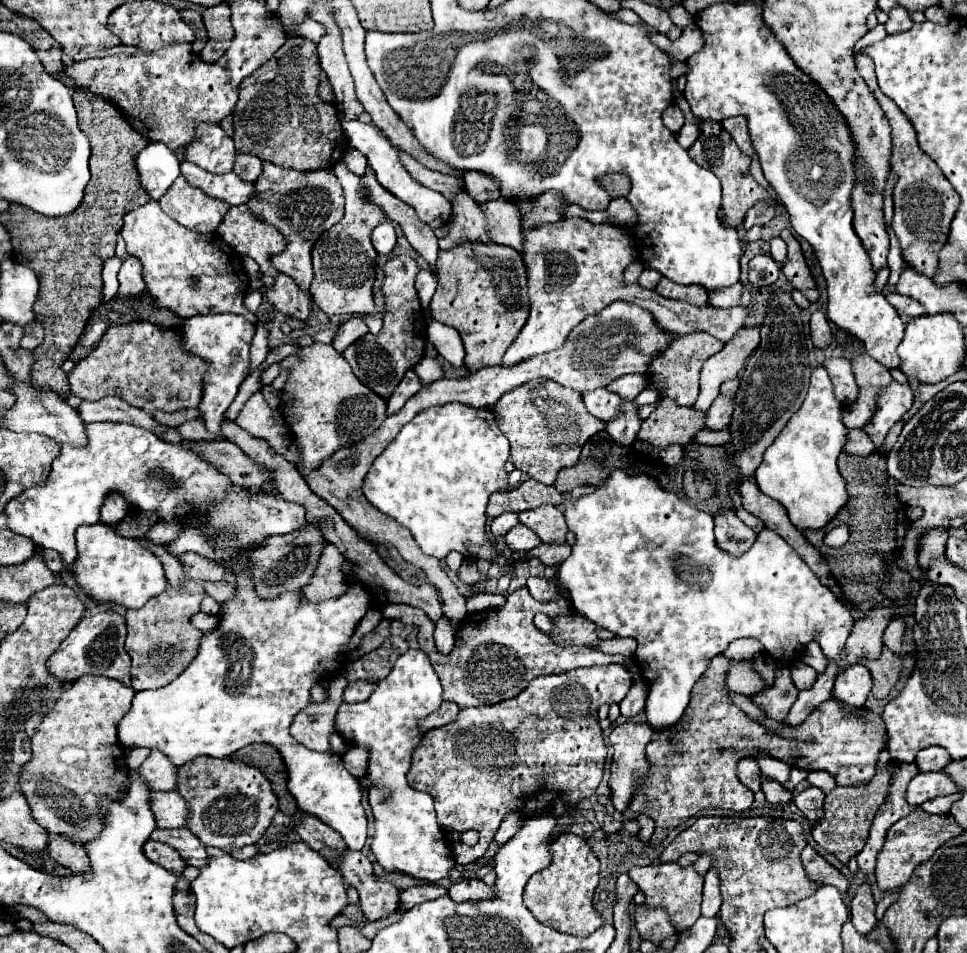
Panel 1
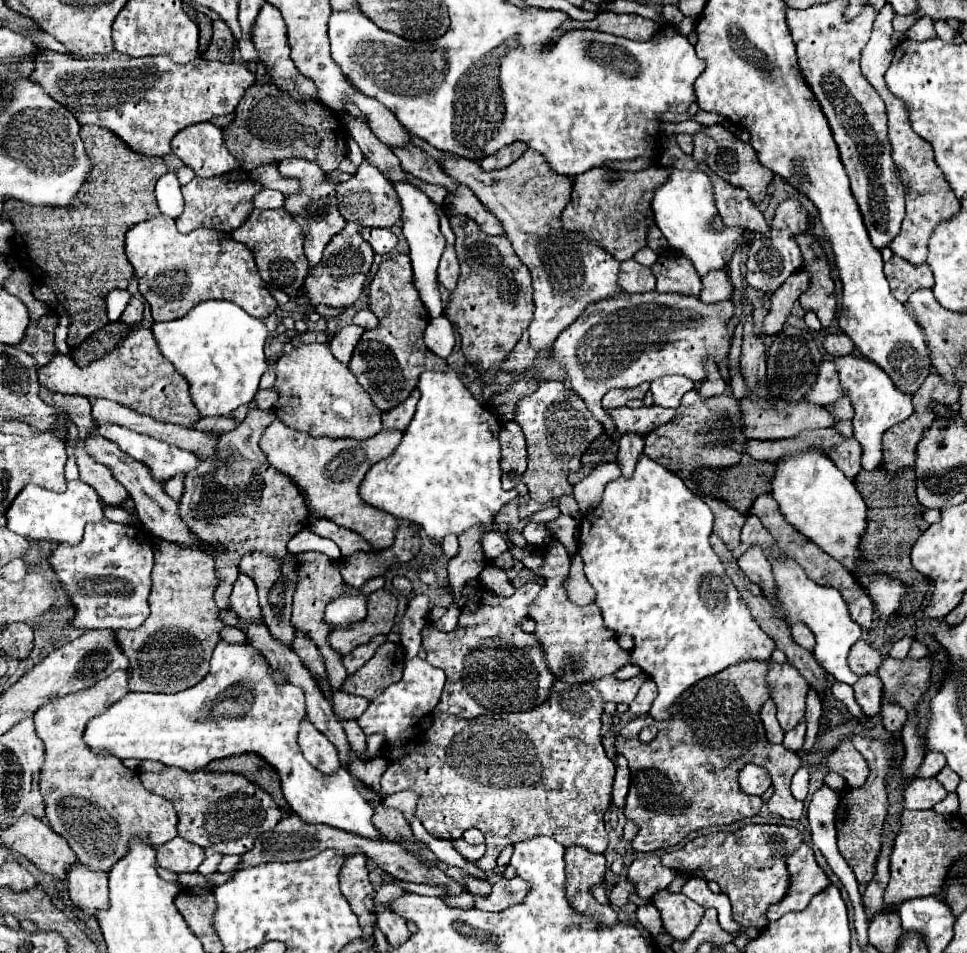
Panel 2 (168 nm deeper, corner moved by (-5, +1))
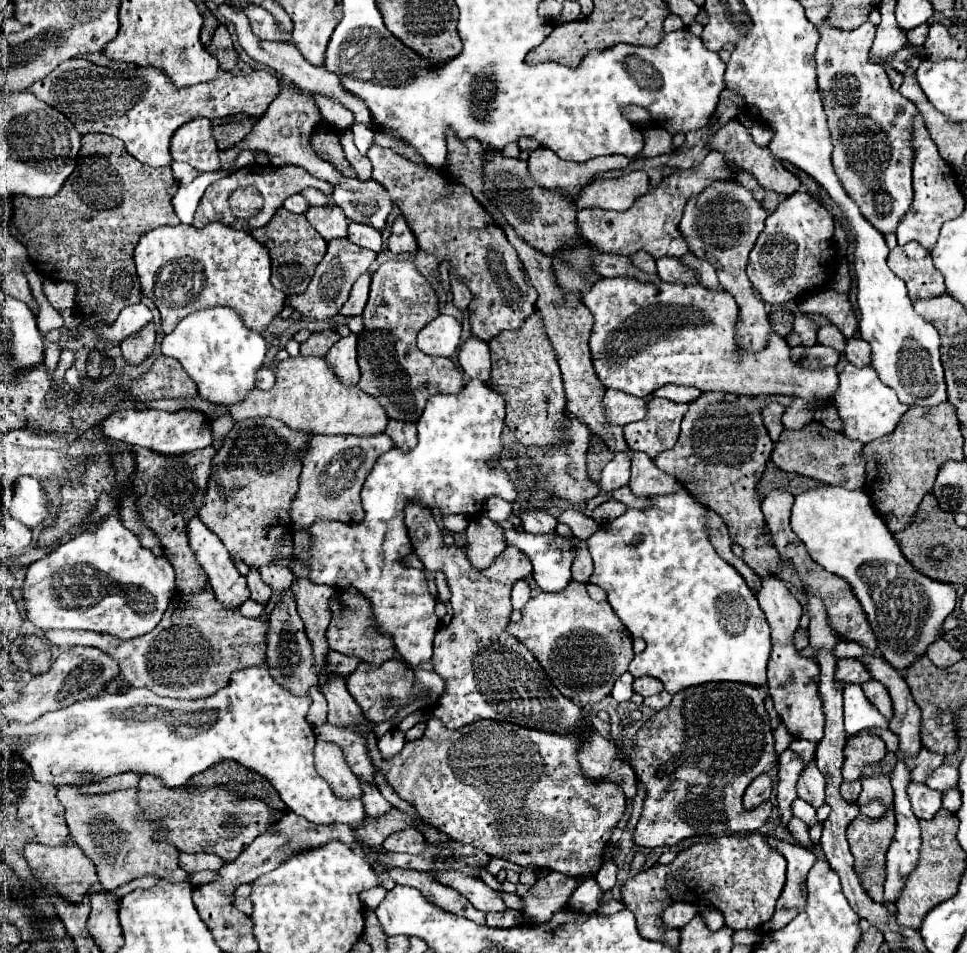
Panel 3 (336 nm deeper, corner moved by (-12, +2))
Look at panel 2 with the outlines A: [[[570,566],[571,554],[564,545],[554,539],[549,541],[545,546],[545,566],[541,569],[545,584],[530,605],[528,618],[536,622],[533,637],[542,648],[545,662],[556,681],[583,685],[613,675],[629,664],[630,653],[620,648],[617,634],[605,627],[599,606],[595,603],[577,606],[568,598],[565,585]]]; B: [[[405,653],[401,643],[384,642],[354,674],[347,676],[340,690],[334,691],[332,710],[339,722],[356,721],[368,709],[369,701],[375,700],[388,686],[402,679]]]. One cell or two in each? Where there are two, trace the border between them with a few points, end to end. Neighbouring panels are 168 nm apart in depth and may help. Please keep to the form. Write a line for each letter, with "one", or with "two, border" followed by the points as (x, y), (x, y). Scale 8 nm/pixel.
A: one
B: two, border (340, 690), (342, 689), (354, 696), (364, 697), (368, 701)

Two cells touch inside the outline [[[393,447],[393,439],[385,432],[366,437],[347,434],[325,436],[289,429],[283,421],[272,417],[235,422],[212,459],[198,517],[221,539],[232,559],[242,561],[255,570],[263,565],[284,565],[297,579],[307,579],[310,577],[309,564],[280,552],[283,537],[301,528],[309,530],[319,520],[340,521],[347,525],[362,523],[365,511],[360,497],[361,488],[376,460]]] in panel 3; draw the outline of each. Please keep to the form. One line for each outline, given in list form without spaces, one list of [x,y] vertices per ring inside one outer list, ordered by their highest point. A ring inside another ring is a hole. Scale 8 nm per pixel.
[[[248,418],[234,423],[212,459],[207,490],[205,490],[204,502],[199,509],[198,517],[211,532],[215,533],[215,536],[221,539],[231,558],[242,561],[249,568],[258,570],[263,565],[284,565],[297,579],[310,577],[309,564],[300,561],[293,555],[284,556],[280,552],[283,537],[295,531],[290,510],[299,488],[302,469],[300,453],[304,449],[308,435],[310,432],[289,429],[288,425],[285,425],[280,419]]]
[[[385,432],[366,437],[347,434],[308,435],[300,453],[302,469],[299,488],[290,510],[295,530],[309,530],[319,520],[340,521],[347,525],[362,523],[365,511],[360,497],[361,488],[376,460],[393,447],[393,439]]]

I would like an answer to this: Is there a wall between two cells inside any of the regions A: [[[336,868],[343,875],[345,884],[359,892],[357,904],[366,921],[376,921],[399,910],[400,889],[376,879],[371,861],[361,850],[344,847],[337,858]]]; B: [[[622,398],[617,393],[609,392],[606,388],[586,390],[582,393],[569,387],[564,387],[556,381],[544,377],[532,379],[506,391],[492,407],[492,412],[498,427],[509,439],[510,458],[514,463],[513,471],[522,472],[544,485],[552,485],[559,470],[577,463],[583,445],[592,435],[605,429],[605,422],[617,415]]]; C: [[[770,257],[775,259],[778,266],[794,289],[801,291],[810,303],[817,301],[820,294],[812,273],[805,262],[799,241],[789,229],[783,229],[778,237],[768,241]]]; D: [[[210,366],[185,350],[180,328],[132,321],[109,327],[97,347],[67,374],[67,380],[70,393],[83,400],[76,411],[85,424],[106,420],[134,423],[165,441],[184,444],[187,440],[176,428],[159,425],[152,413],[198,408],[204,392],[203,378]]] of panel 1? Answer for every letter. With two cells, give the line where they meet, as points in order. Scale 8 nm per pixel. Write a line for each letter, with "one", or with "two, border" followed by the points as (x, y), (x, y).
A: one
B: two, border (580, 393), (585, 408), (604, 422)
C: two, border (778, 235), (786, 247), (786, 260), (781, 265)
D: two, border (83, 400), (98, 400), (103, 396), (116, 395), (133, 406), (142, 408), (151, 414)

